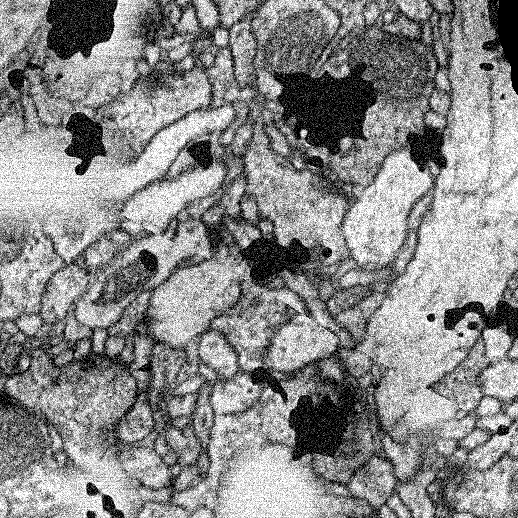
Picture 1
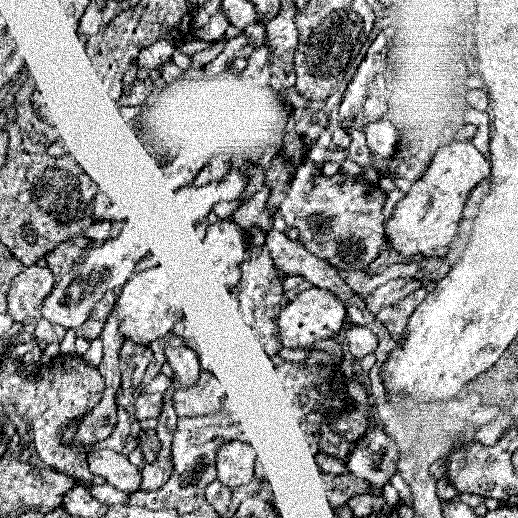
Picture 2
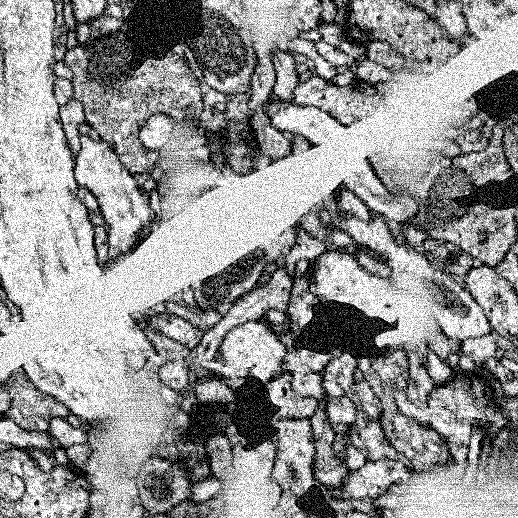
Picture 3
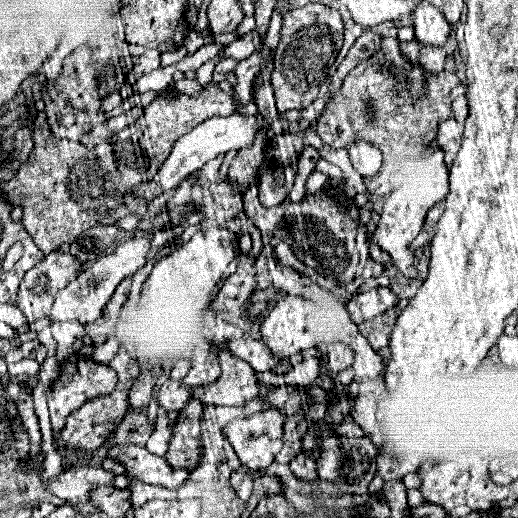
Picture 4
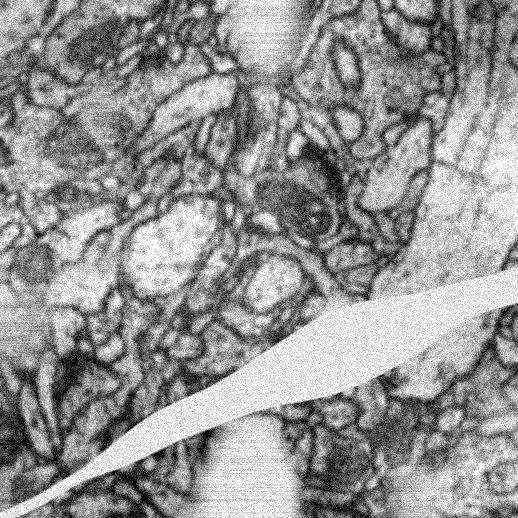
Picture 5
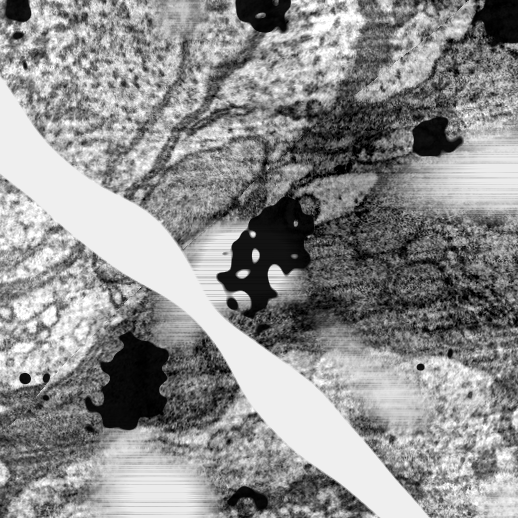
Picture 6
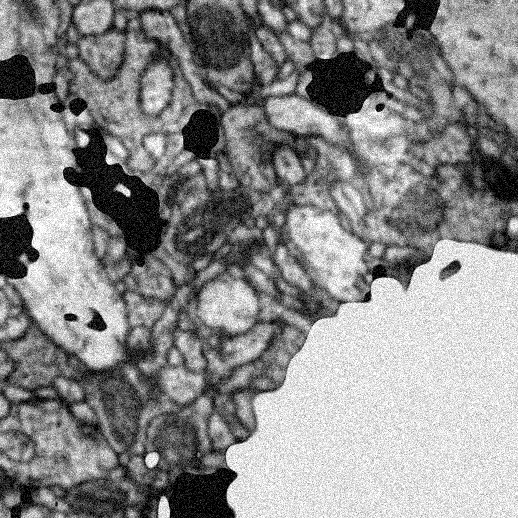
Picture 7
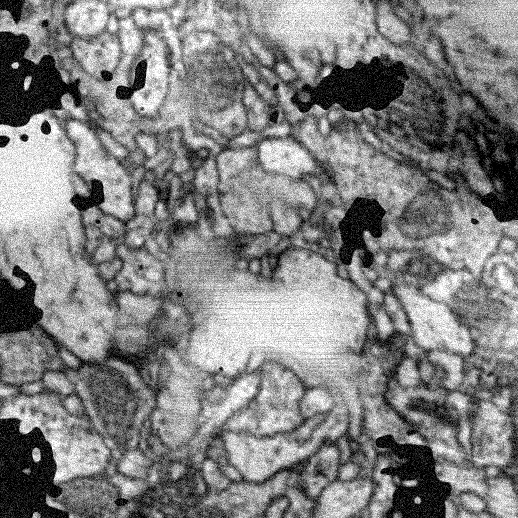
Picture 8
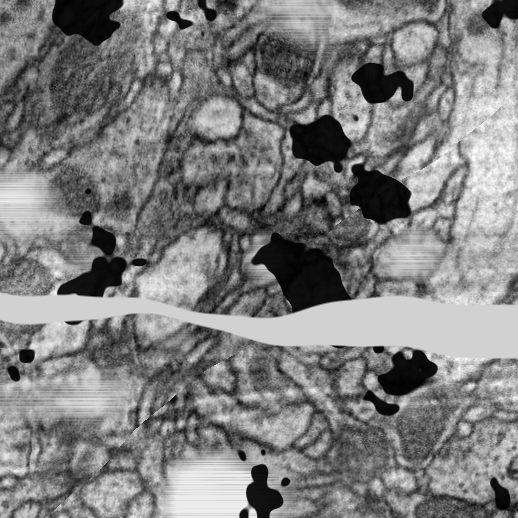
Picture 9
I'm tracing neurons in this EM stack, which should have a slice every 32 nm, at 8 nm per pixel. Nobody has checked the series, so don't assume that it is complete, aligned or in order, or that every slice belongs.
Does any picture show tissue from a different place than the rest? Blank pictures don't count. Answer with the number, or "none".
6

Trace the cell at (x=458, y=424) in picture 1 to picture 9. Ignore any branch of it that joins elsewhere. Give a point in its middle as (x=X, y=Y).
(x=486, y=409)

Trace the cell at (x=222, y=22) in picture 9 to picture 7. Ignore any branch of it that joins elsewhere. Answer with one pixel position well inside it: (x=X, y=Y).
(x=297, y=31)

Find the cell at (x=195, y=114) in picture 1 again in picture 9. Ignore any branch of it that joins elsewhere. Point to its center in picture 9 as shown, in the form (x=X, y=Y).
(x=221, y=117)

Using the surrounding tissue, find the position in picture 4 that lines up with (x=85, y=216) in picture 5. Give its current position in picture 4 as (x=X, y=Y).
(x=109, y=264)

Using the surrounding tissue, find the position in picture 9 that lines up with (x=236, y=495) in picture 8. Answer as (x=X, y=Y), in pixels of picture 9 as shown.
(x=299, y=463)

